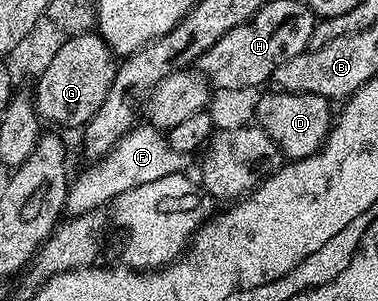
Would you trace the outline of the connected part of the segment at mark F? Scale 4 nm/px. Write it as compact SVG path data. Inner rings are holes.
M144 121L130 128L120 140L102 158L87 164L88 168L80 176L73 178L68 185L66 211L69 216L90 213L107 208L113 201L123 197L127 191L139 191L149 181L159 181L161 177L170 177L187 172L189 156L170 149L167 134L161 128Z

